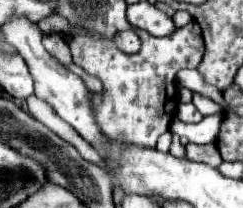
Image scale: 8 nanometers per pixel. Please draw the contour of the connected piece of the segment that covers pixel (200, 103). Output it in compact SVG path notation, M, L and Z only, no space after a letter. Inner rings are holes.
M193 93L193 105L199 109L199 113L203 113L203 115L213 115L213 113L219 113L221 111L221 107L215 103L215 101L211 101L211 99L207 99L207 97L203 97L203 95L199 95L199 93Z

